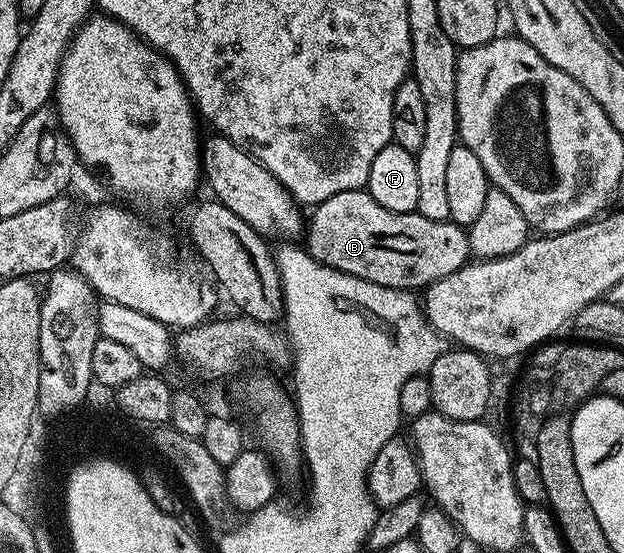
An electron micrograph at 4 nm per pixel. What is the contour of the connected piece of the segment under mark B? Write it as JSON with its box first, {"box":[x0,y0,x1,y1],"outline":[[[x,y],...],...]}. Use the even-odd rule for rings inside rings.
{"box":[306,189,472,291],"outline":[[[366,189],[334,193],[334,197],[315,204],[313,211],[316,212],[310,215],[306,223],[308,254],[322,265],[362,277],[362,281],[374,281],[374,285],[403,291],[416,287],[427,289],[431,283],[437,283],[442,277],[450,277],[450,273],[462,269],[472,255],[467,230],[457,223],[446,219],[434,221],[430,217],[422,217],[417,210],[406,213],[391,211],[386,209],[386,205],[378,205]]]}

